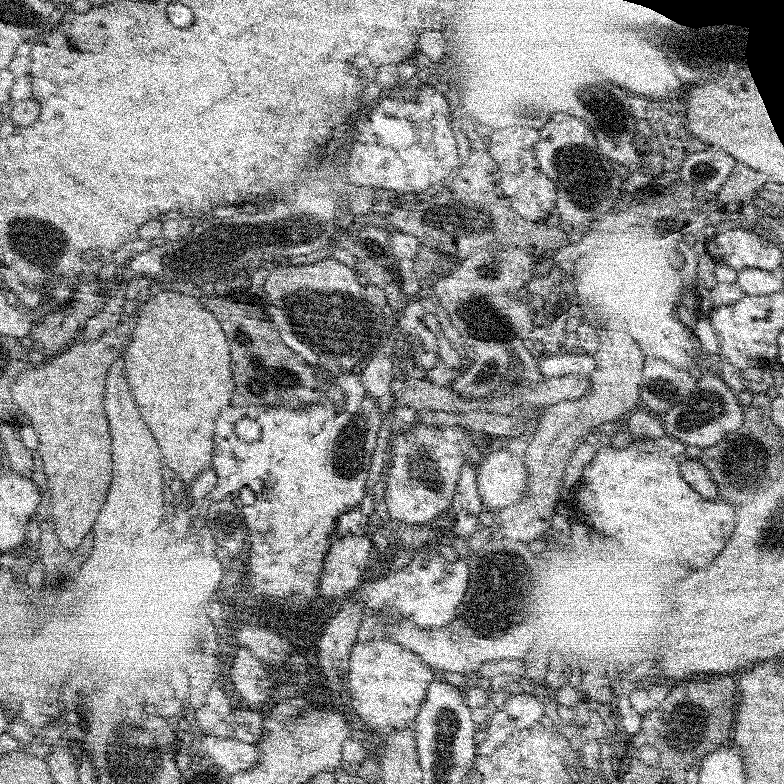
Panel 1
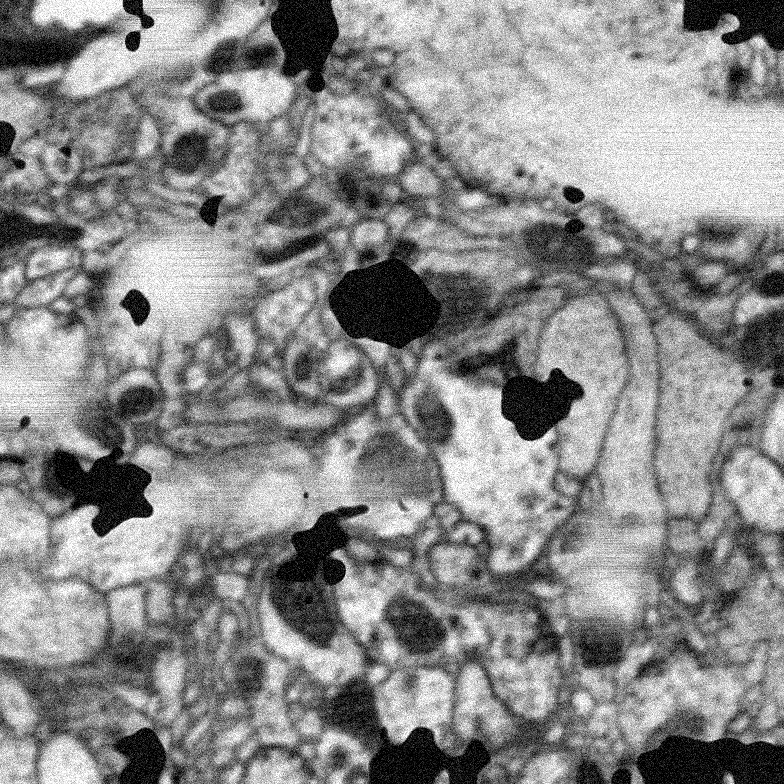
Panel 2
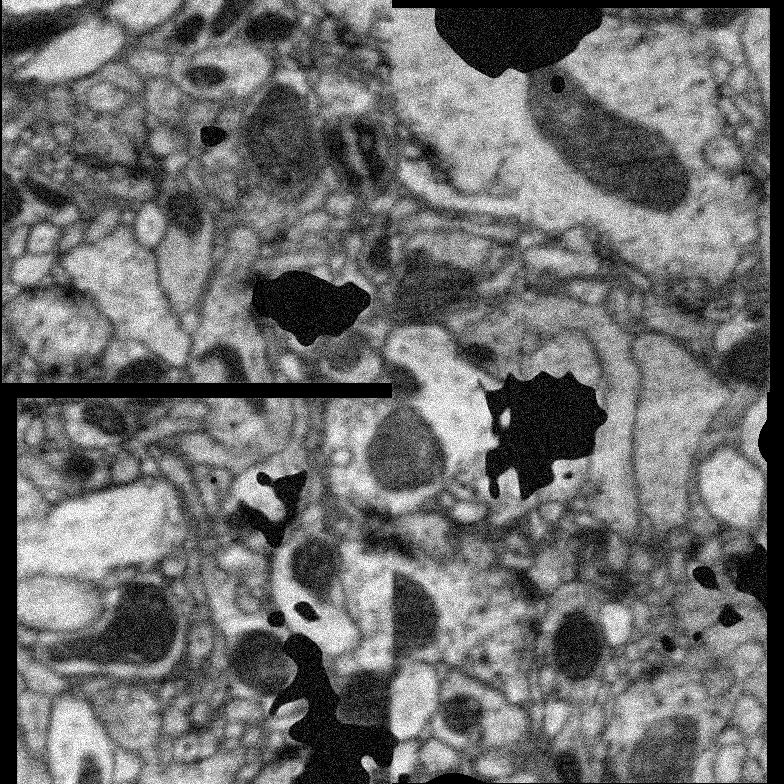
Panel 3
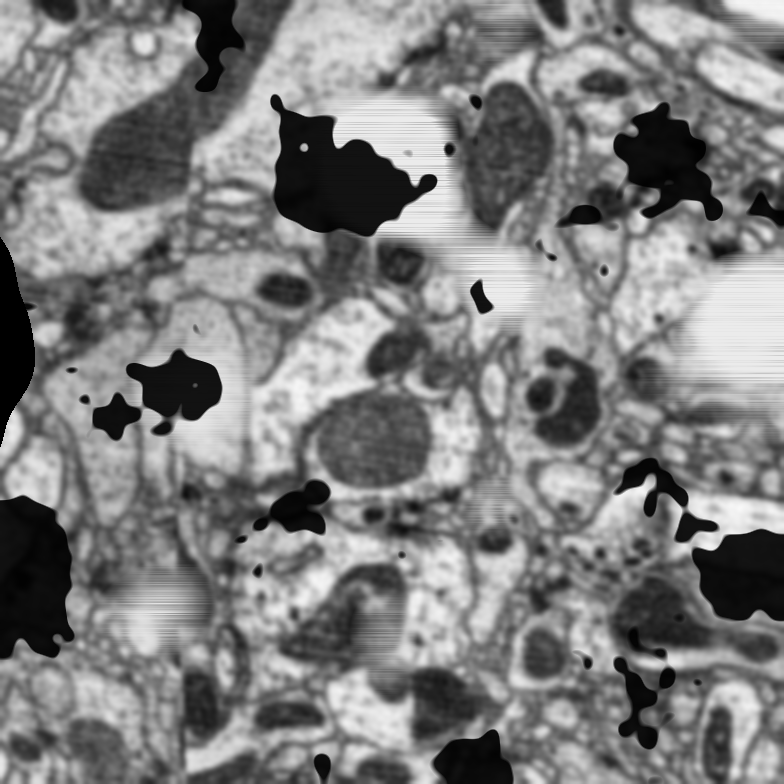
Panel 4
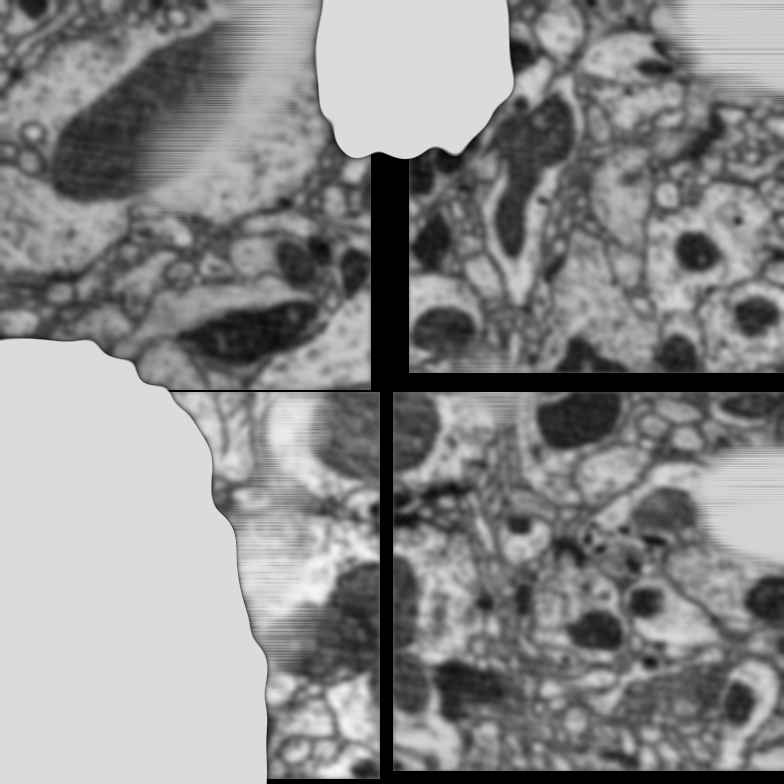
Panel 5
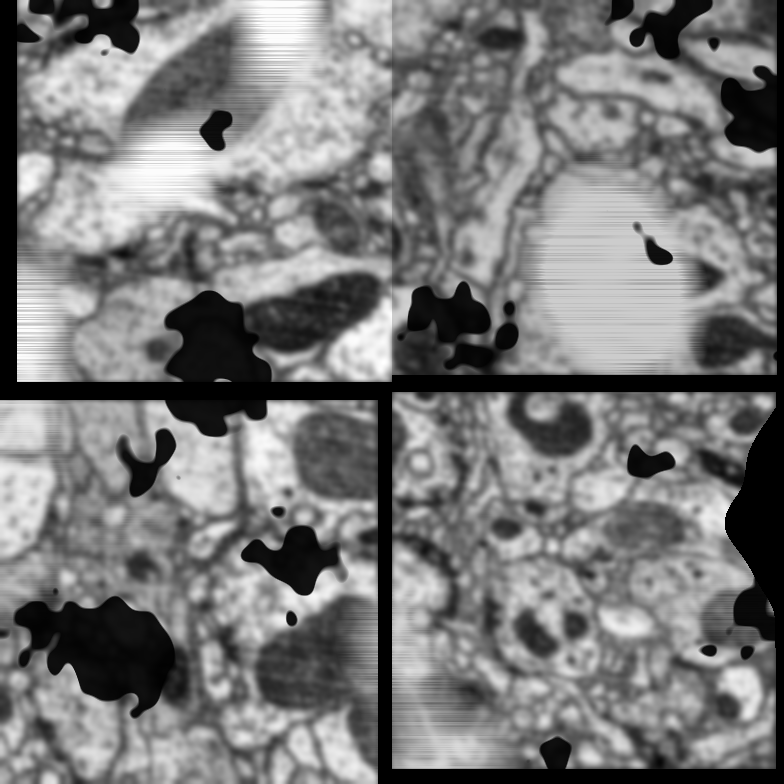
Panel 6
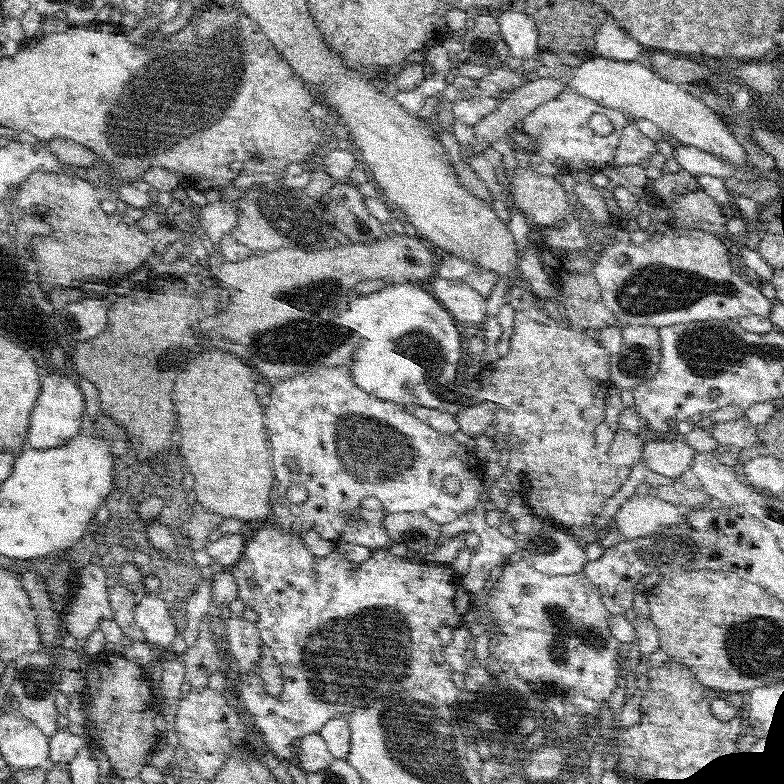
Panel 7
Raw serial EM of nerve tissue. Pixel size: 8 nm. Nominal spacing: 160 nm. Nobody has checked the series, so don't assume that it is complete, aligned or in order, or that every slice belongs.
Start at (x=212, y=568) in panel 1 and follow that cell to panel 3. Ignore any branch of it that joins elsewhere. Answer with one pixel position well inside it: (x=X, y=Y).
(x=616, y=619)

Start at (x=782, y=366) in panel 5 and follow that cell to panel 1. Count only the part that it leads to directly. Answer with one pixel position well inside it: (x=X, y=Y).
(x=748, y=333)

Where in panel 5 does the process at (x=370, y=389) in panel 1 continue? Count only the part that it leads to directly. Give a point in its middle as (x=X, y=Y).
(x=478, y=269)

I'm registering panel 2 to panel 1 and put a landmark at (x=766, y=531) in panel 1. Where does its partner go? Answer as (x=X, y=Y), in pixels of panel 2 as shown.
(x=35, y=542)

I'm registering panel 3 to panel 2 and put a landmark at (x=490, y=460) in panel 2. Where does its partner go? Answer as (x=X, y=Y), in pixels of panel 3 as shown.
(x=472, y=441)

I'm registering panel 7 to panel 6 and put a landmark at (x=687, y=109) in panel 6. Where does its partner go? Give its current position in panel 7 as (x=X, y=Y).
(x=675, y=118)

